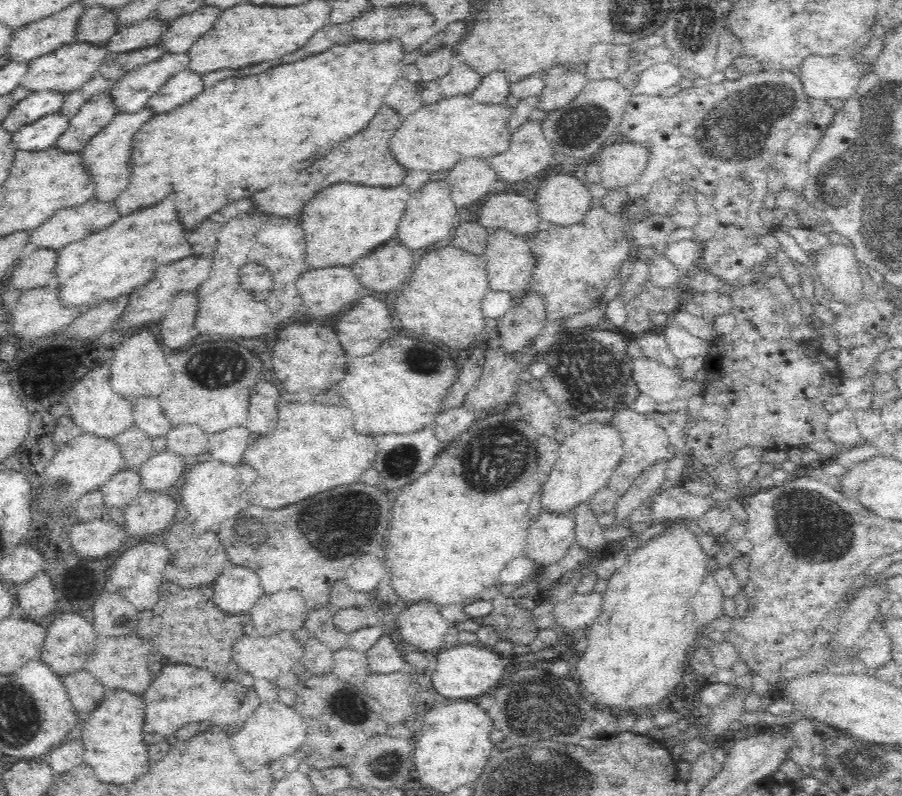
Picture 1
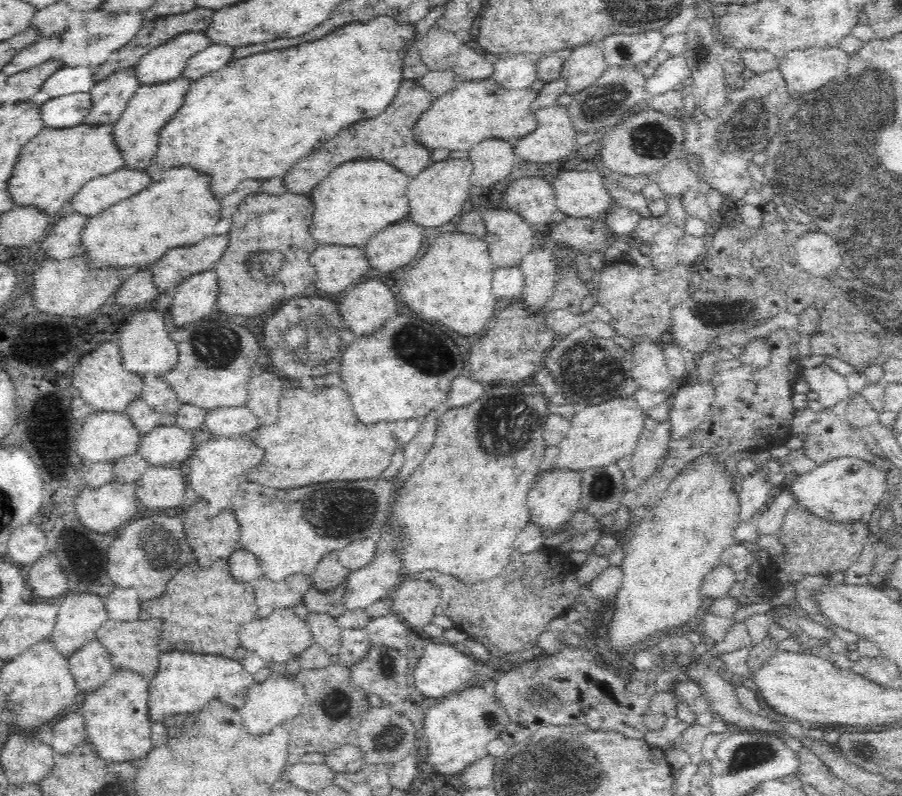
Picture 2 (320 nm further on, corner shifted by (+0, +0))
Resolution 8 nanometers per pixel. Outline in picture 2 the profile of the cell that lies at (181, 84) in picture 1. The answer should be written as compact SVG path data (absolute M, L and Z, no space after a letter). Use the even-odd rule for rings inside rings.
M212 44L187 60L181 76L193 83L205 75L220 70L231 61L233 50L234 48L229 46Z

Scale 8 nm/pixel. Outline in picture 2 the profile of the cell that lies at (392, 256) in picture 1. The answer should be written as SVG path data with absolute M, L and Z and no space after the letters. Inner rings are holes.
M408 217L377 232L363 247L370 270L390 274L398 268L408 268L416 260L424 234L430 233Z

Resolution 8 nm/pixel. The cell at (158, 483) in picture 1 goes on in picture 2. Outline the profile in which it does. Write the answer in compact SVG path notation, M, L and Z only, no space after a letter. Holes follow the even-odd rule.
M175 424L158 425L141 436L137 454L144 457L149 467L180 469L182 462L192 456L193 436Z

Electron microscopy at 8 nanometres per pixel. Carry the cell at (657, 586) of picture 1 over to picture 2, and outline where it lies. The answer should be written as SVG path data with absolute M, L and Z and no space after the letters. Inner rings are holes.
M705 455L673 480L654 509L638 519L638 529L625 546L626 556L621 562L623 584L614 601L616 608L609 623L607 646L612 654L624 658L650 645L651 639L663 634L674 634L678 628L698 616L701 587L708 572L718 568L720 555L736 540L734 530L740 512L739 497L730 487L730 477L724 473L725 464Z

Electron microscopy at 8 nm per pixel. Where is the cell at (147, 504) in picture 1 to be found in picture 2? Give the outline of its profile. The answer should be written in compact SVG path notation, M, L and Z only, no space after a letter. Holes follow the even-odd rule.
M149 467L142 478L137 482L135 497L140 511L146 510L170 510L186 506L184 490L186 482L180 469Z

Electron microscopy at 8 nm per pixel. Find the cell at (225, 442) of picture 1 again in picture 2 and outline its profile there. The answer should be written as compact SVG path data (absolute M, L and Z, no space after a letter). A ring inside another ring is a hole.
M247 406L214 408L206 414L204 431L213 439L232 439L249 435L260 424Z

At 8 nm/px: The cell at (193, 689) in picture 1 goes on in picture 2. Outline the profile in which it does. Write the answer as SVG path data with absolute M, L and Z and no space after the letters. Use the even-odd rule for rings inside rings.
M161 651L158 672L149 683L149 719L152 723L162 723L174 714L197 714L211 700L220 700L232 708L242 708L257 683L255 675L245 671L240 662L228 660L225 656Z

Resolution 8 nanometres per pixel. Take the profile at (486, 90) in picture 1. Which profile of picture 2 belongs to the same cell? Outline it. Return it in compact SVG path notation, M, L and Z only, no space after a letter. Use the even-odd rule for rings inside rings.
M524 54L499 59L493 65L491 79L506 90L529 88L536 79L536 61L537 57Z

